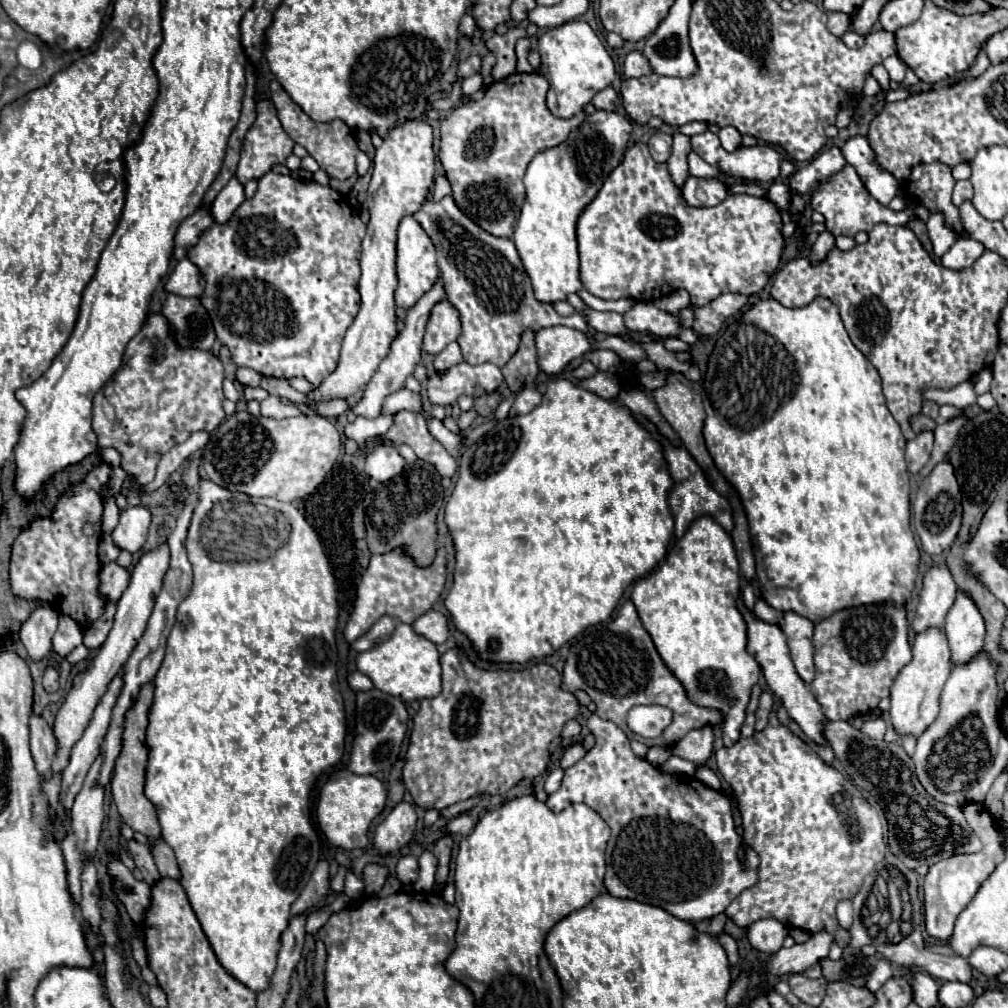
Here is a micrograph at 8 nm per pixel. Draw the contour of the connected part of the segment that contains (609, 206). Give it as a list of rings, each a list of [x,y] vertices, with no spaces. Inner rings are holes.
[[[639,142],[631,148],[627,148],[625,156],[623,156],[623,162],[609,174],[609,178],[605,180],[603,188],[599,190],[599,194],[595,196],[595,200],[583,210],[583,214],[579,216],[579,224],[577,224],[577,240],[579,240],[579,258],[581,258],[581,268],[579,268],[579,274],[581,274],[581,282],[583,286],[603,298],[603,300],[619,300],[619,298],[633,298],[633,300],[657,300],[661,296],[667,296],[669,292],[673,290],[687,290],[689,296],[691,296],[691,304],[693,306],[705,306],[709,304],[713,298],[725,294],[725,292],[733,292],[733,294],[745,294],[745,296],[751,296],[751,294],[757,294],[763,290],[763,286],[769,282],[769,278],[773,276],[773,272],[777,270],[779,266],[779,258],[781,258],[781,250],[783,250],[783,236],[781,236],[781,214],[779,214],[779,208],[767,200],[767,198],[755,198],[755,196],[749,196],[749,194],[729,194],[719,206],[715,208],[691,208],[687,206],[687,202],[683,200],[681,196],[681,190],[671,182],[669,178],[669,172],[667,172],[667,166],[665,164],[659,164],[651,158],[649,154],[649,148],[647,144]]]

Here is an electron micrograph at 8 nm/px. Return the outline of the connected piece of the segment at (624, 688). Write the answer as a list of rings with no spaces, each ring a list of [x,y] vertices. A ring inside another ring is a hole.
[[[627,600],[617,616],[611,622],[603,622],[589,628],[589,634],[579,636],[573,640],[569,648],[569,656],[563,670],[563,688],[567,692],[585,690],[591,700],[597,704],[597,716],[611,720],[617,724],[631,740],[641,740],[647,746],[667,746],[671,748],[677,744],[689,730],[715,726],[723,720],[719,710],[709,710],[703,706],[693,704],[687,698],[683,684],[673,676],[673,672],[665,666],[663,658],[659,656],[651,636],[643,628],[637,610],[631,600]],[[635,704],[659,704],[673,710],[673,724],[665,728],[665,732],[655,740],[645,740],[633,734],[625,722],[629,708]]]

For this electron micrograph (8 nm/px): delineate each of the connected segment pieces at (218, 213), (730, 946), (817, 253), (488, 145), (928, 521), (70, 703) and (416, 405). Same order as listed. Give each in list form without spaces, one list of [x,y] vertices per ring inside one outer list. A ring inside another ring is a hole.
[[[233,176],[227,186],[217,194],[215,202],[213,202],[213,218],[219,224],[225,224],[233,212],[239,208],[239,204],[245,200],[245,192],[243,192],[243,184]]]
[[[721,934],[717,940],[719,940],[719,944],[723,946],[723,950],[727,952],[729,964],[735,966],[735,964],[737,964],[737,958],[739,958],[739,954],[737,954],[737,942],[735,942],[729,934]]]
[[[824,231],[820,234],[808,253],[811,264],[821,262],[835,243],[835,237],[833,235],[827,235],[831,234],[830,232]]]
[[[509,74],[509,78],[503,78],[499,82],[493,82],[485,96],[477,102],[465,102],[463,106],[455,108],[443,122],[441,122],[441,146],[439,146],[439,160],[443,164],[445,176],[451,184],[453,200],[457,202],[459,210],[471,218],[477,226],[481,226],[485,232],[501,238],[513,238],[513,228],[519,218],[519,210],[525,200],[525,186],[523,186],[523,174],[527,164],[533,160],[533,156],[539,150],[551,148],[561,144],[567,134],[577,128],[587,114],[575,114],[573,118],[557,118],[551,114],[545,102],[545,94],[549,90],[549,84],[539,74]]]
[[[947,458],[933,468],[933,472],[919,484],[917,500],[913,504],[913,526],[921,538],[923,550],[931,556],[939,556],[949,550],[959,528],[961,528],[961,492],[953,474],[953,466]]]
[[[159,544],[155,550],[141,556],[139,564],[135,564],[129,588],[123,592],[123,596],[117,602],[115,622],[113,622],[113,628],[111,628],[107,640],[93,654],[93,658],[89,658],[87,670],[73,678],[73,686],[71,686],[65,702],[61,704],[61,708],[55,716],[53,730],[55,730],[55,738],[57,738],[57,754],[53,758],[53,772],[63,772],[65,766],[69,764],[69,754],[71,754],[73,746],[81,740],[83,732],[87,730],[87,726],[93,718],[93,710],[97,708],[97,702],[101,702],[109,682],[121,672],[121,668],[129,660],[133,648],[137,646],[139,638],[143,636],[147,620],[149,620],[149,616],[153,612],[153,606],[155,606],[155,598],[161,590],[161,582],[163,582],[163,576],[167,572],[167,568],[169,568],[169,548],[167,548],[167,544]]]
[[[407,388],[397,390],[395,394],[387,396],[383,402],[383,410],[381,414],[395,414],[399,410],[413,410],[413,412],[421,412],[421,396],[415,392],[409,392]]]

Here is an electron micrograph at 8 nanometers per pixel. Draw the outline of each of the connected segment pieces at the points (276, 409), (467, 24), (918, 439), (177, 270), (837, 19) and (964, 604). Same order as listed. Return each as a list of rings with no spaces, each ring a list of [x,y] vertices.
[[[269,396],[267,400],[261,402],[261,414],[263,416],[273,416],[273,418],[287,418],[287,416],[297,416],[297,414],[303,414],[297,406],[285,406],[279,402],[279,398],[275,396]]]
[[[467,12],[463,18],[461,18],[461,24],[459,24],[459,34],[461,36],[473,36],[473,32],[475,32],[475,20],[473,20],[473,16]]]
[[[921,432],[907,442],[905,462],[911,474],[917,474],[927,464],[931,450],[933,450],[933,432]]]
[[[183,258],[175,264],[169,280],[165,282],[165,290],[183,298],[199,298],[203,292],[205,280],[203,274],[197,270],[197,266],[189,260]]]
[[[829,12],[829,22],[827,22],[827,28],[831,34],[835,36],[843,36],[851,26],[851,16],[847,14],[841,14],[841,12]]]
[[[963,592],[957,594],[955,604],[947,612],[945,636],[949,638],[949,650],[953,654],[955,666],[959,666],[961,662],[969,662],[969,658],[973,658],[977,650],[983,650],[983,618],[975,602]]]

